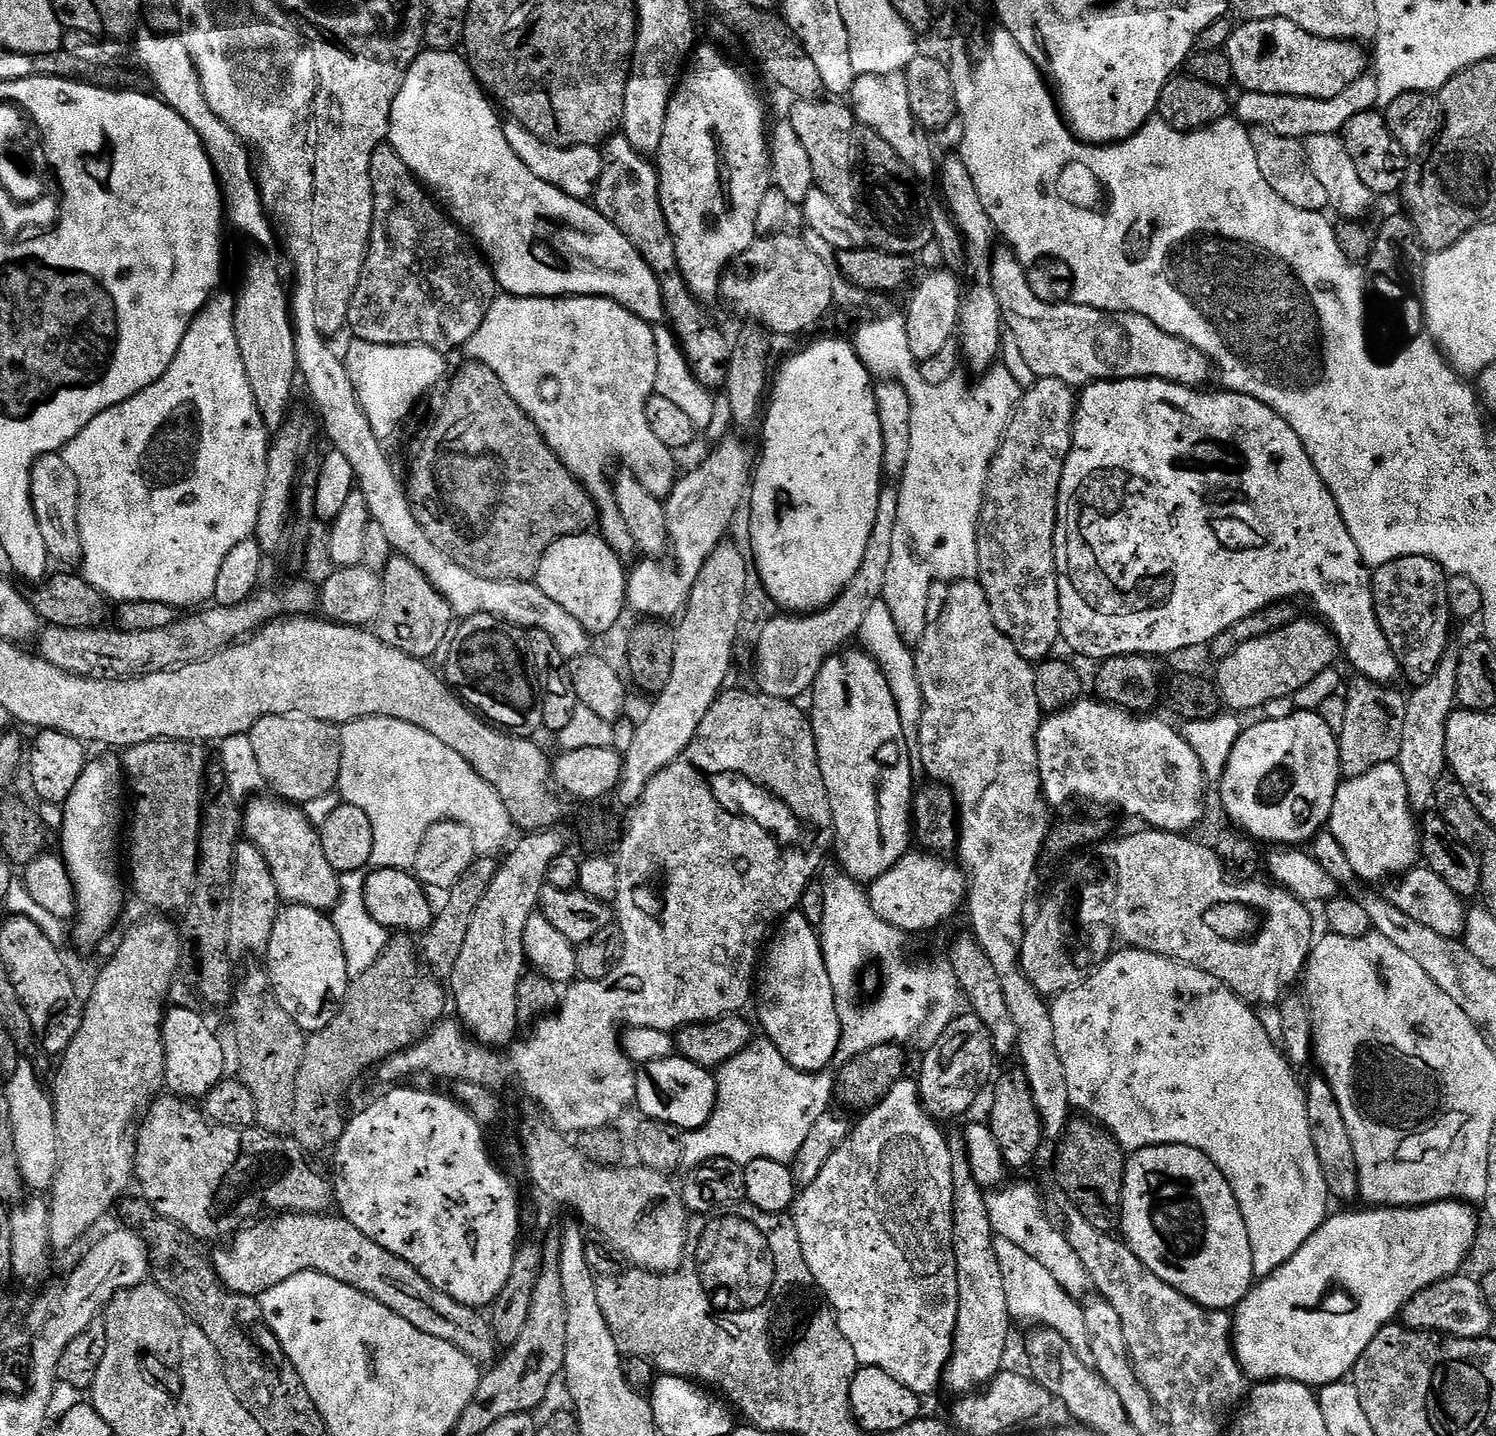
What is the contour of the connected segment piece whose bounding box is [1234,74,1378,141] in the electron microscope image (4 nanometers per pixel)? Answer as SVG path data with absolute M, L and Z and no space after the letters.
M1365 74L1358 77L1355 82L1348 84L1342 94L1325 100L1314 98L1302 98L1301 96L1287 96L1286 94L1262 94L1261 92L1239 93L1240 97L1234 100L1234 116L1241 124L1249 129L1264 129L1274 135L1285 136L1286 139L1303 141L1314 135L1337 135L1343 133L1344 128L1350 122L1350 118L1358 118L1358 114L1373 111L1378 105L1378 82L1375 75Z

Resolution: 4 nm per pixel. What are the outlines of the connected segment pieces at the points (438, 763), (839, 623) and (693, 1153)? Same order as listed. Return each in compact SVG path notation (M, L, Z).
M367 716L352 720L340 728L338 789L343 803L358 806L358 810L370 818L370 826L374 830L372 864L376 868L411 869L418 858L418 846L422 846L426 830L430 830L430 826L439 820L457 820L470 826L477 856L492 856L504 843L507 845L513 839L512 816L506 806L498 802L495 788L472 769L462 754L450 750L446 742L438 742L434 734L398 718Z
M881 491L874 530L870 534L870 542L866 542L866 558L839 598L827 608L807 614L780 614L784 616L776 616L765 622L760 641L756 644L756 680L763 695L799 701L803 692L804 695L811 693L824 663L859 637L862 622L866 622L866 614L870 614L870 606L874 606L874 602L881 600L884 594L896 539L898 508L899 491Z
M760 1038L749 1044L745 1052L727 1060L715 1073L716 1108L703 1126L692 1130L692 1140L688 1140L688 1160L683 1167L691 1170L714 1158L730 1158L742 1165L758 1158L770 1158L774 1162L788 1164L798 1154L798 1150L802 1150L802 1142L806 1142L810 1126L814 1126L822 1114L830 1111L831 1104L828 1103L834 1100L834 1076L830 1073L828 1070L799 1072L786 1062L786 1058L782 1058L782 1054L778 1054L778 1050L767 1039Z

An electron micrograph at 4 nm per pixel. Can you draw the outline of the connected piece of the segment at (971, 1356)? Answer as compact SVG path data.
M949 1135L948 1149L952 1155L954 1182L952 1237L958 1274L958 1322L956 1338L952 1341L952 1356L948 1359L943 1383L964 1394L972 1390L975 1384L991 1385L1005 1367L1004 1351L1008 1348L1010 1315L1002 1269L998 1254L995 1253L997 1237L992 1231L990 1214L986 1210L985 1189L981 1188L980 1183L972 1176L963 1135Z

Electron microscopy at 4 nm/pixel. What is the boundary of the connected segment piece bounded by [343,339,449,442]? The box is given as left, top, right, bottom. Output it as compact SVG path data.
M357 339L351 343L343 357L351 389L353 393L356 392L355 399L366 414L375 436L386 442L397 430L397 423L407 416L414 402L432 386L447 379L449 357L424 344L378 344Z

